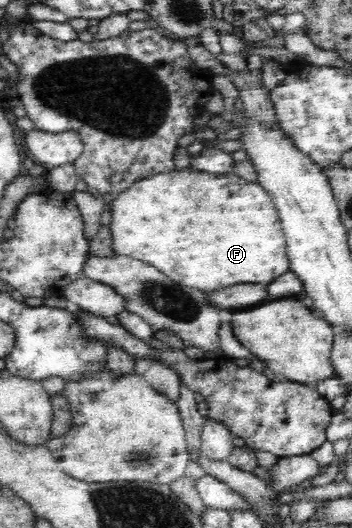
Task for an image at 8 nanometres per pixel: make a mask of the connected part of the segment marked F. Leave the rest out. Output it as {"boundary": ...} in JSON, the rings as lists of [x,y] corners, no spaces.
{"boundary":[[[188,168],[137,179],[112,200],[109,210],[112,222],[108,227],[115,254],[145,260],[187,288],[212,291],[243,282],[273,282],[289,272],[282,225],[269,193],[259,183],[243,182],[232,170],[211,176],[195,174]]]}

